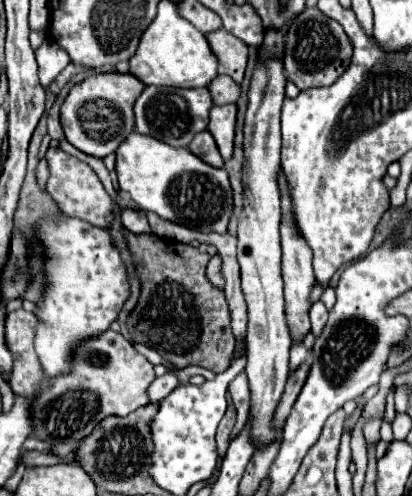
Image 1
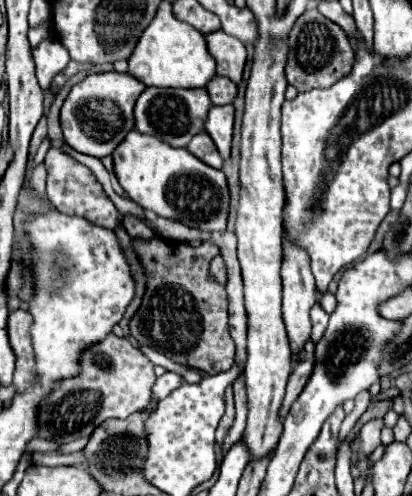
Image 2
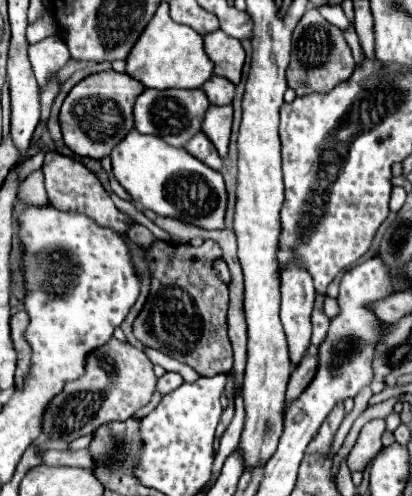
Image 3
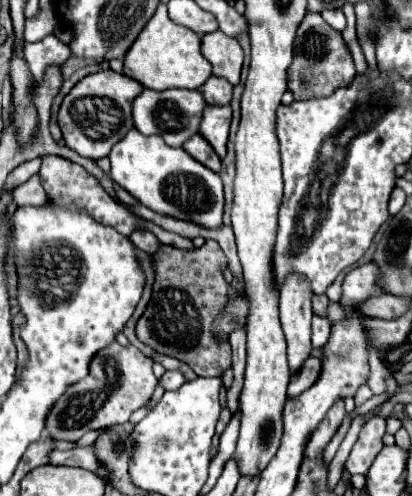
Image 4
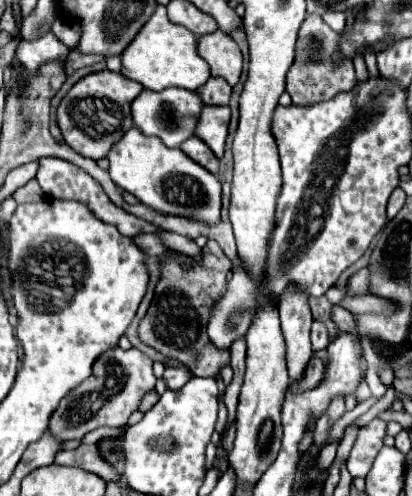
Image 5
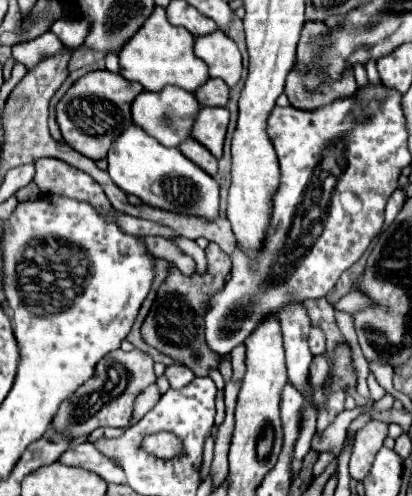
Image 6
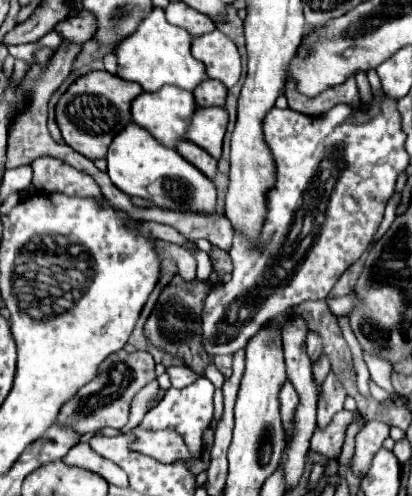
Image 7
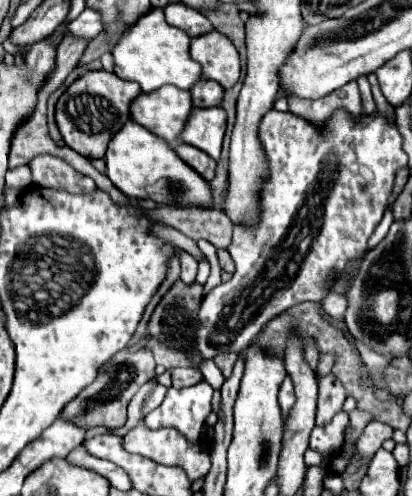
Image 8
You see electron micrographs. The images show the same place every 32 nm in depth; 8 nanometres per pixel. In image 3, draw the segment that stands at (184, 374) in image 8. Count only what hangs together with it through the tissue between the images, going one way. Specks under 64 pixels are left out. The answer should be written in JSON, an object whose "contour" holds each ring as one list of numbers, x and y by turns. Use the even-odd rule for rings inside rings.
{"contour":[[166,372,162,378,158,378,158,386,156,390,160,390,162,394,168,394,172,390,176,390,178,386,182,386,182,376,178,372]]}

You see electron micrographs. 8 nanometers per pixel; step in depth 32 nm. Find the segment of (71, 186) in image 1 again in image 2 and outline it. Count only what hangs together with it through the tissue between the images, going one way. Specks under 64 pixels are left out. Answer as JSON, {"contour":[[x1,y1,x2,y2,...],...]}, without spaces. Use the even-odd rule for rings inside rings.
{"contour":[[50,148,44,160,46,166,46,194,48,200,52,202,52,206,64,214,76,214,76,216,84,216,90,222,102,226,102,228,118,228,122,226,124,214,120,214,116,210,116,206,112,204,112,200,106,196,102,184,96,180,96,176,78,160,74,160,72,156,66,156,60,148]]}

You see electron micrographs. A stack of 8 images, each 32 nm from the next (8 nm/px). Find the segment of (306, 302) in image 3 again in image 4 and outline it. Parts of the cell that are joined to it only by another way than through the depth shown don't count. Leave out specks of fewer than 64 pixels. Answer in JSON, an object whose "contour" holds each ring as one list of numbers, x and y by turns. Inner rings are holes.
{"contour":[[288,276,280,288,280,322,288,342,290,374,300,370,300,364,310,356,310,320,312,320,312,290,300,276]]}

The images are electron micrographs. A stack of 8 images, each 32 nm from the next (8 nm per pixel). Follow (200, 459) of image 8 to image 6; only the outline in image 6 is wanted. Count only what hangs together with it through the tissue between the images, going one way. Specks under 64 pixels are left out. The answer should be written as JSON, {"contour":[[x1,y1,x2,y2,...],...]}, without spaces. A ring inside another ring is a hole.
{"contour":[[158,432,158,434,152,434,152,436,144,436,140,446,148,454,154,454,154,456,158,456,162,460,176,458,184,450,184,446,180,444,180,438,174,436,172,432]]}

